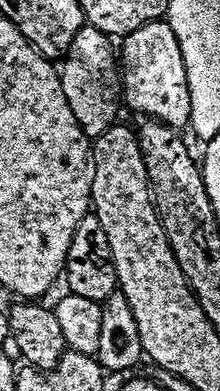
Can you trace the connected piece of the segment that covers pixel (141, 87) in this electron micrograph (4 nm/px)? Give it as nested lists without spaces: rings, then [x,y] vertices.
[[[167,20],[148,21],[123,38],[124,46],[118,49],[118,69],[124,72],[124,101],[136,113],[144,113],[145,118],[160,121],[173,127],[187,126],[190,121],[190,99],[188,83],[184,79],[184,53],[180,49],[174,31]]]

